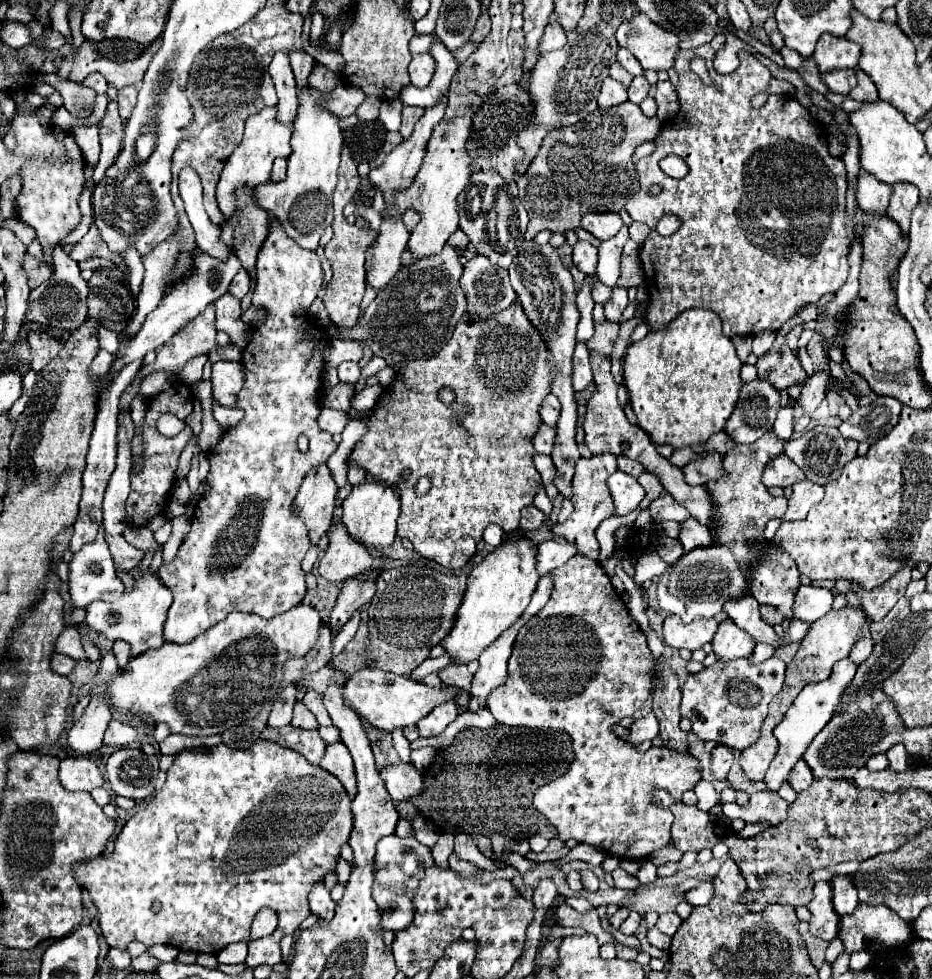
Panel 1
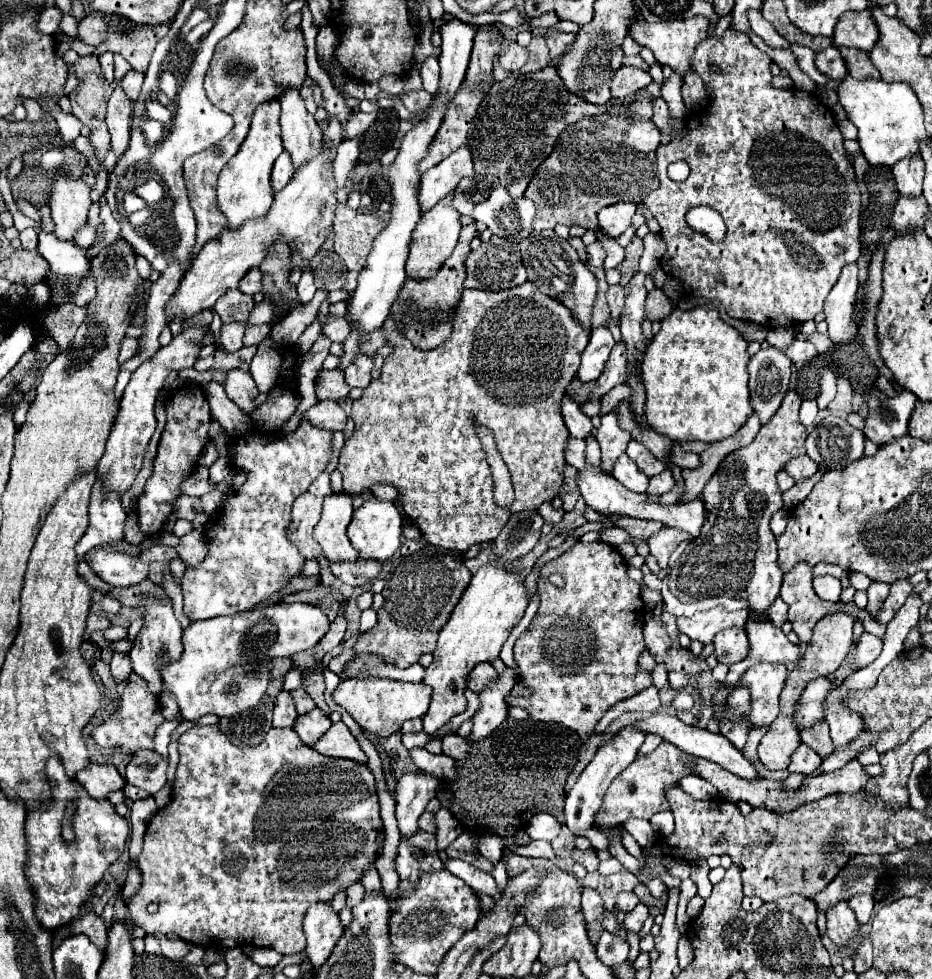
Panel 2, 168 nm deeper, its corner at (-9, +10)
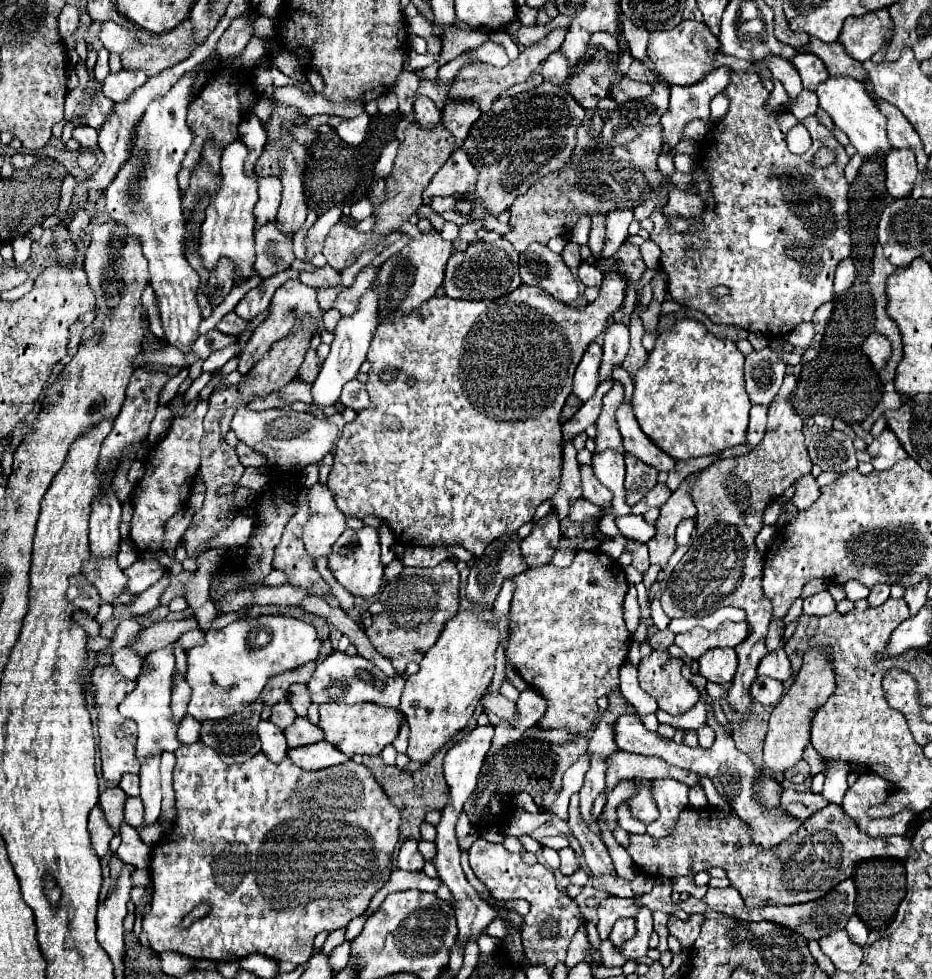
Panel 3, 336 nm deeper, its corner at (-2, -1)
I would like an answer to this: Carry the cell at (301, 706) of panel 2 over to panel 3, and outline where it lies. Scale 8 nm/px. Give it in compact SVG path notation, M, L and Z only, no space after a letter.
M285 699L285 701L277 703L277 705L273 705L269 721L271 721L271 723L275 723L277 727L281 727L281 731L283 731L285 727L289 727L289 725L293 723L293 719L295 719L295 717L297 717L297 715L293 713L293 709L289 707L289 701Z

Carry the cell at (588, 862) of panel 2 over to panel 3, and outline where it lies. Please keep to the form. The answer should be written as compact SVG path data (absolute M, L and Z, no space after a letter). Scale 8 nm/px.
M565 847L565 849L557 851L557 853L559 853L559 857L561 857L561 867L559 867L559 871L561 871L563 875L571 875L571 873L575 873L575 871L579 869L579 865L577 865L577 861L575 861L575 853L573 853L571 847Z

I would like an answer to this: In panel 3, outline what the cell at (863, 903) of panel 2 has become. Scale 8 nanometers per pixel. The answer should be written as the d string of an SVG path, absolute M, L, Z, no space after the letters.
M853 915L853 919L849 919L849 923L847 923L847 933L849 933L849 937L851 937L851 941L853 941L855 945L859 945L859 947L865 947L865 945L867 945L869 929L865 927L865 923L863 923L857 915Z

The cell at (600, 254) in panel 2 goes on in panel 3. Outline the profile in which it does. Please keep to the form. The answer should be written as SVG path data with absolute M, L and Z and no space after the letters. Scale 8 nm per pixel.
M583 261L581 267L579 267L579 279L581 279L581 283L587 285L587 287L601 287L603 273L601 273L595 265Z

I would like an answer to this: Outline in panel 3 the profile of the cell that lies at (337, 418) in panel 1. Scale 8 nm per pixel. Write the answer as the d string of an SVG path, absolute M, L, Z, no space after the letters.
M247 405L235 413L231 429L235 431L241 443L265 455L271 467L279 467L287 473L301 473L307 465L321 461L331 451L331 445L337 441L339 433L337 427L327 419L321 421L313 415L297 413L293 409L271 409L271 413L259 413L259 411L249 411Z

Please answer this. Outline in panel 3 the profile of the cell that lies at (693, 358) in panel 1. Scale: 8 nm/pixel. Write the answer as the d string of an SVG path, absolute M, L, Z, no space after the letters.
M681 319L669 331L657 337L655 349L649 353L647 363L637 371L633 413L641 431L675 461L687 461L701 455L715 455L723 449L745 443L749 423L749 397L743 381L745 355L729 339L717 339L701 321Z

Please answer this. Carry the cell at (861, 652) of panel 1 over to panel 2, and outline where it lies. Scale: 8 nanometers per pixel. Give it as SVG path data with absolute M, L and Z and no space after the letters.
M872 582L870 584L870 588L868 588L868 606L866 606L866 612L870 614L870 618L876 618L882 602L888 596L888 590L890 590L890 584L884 584L884 582Z

